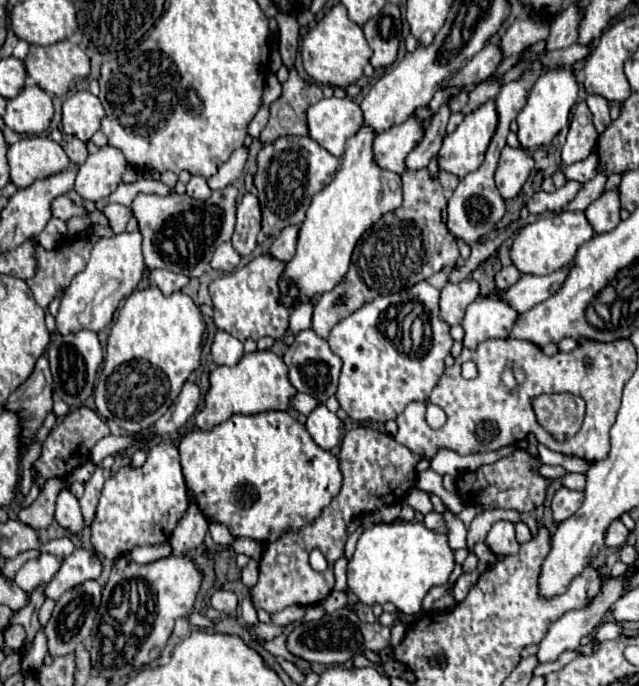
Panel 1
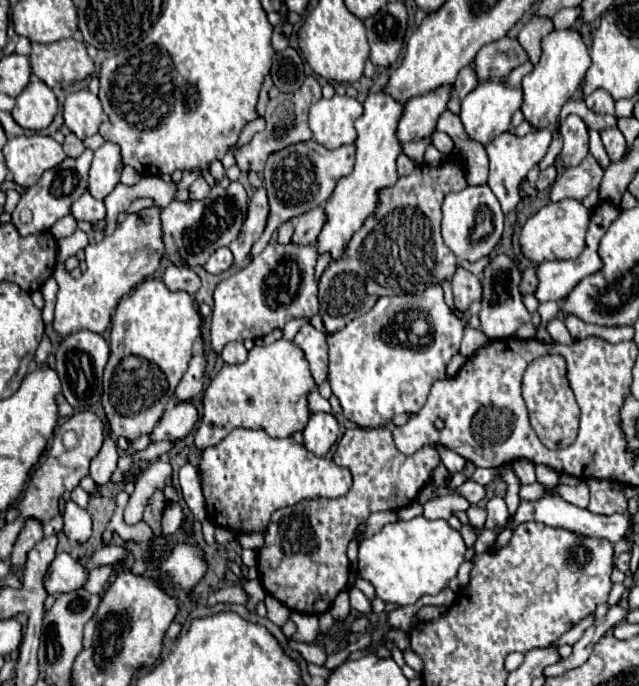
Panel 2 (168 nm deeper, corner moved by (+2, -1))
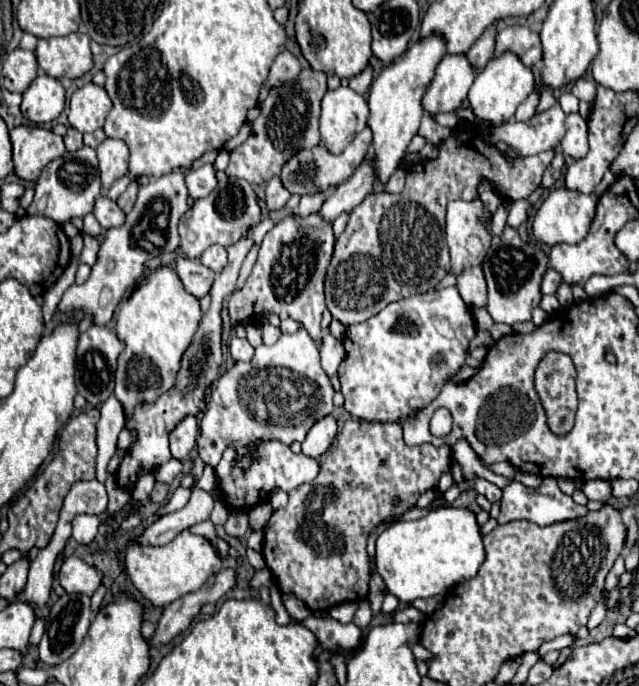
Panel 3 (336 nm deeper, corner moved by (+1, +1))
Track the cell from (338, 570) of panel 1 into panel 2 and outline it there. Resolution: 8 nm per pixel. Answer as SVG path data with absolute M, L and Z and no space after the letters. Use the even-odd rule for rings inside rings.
M342 590L342 592L336 596L336 600L334 600L332 608L330 608L330 614L332 614L336 620L344 620L344 618L350 614L350 602L348 602L348 592L346 592L346 590Z

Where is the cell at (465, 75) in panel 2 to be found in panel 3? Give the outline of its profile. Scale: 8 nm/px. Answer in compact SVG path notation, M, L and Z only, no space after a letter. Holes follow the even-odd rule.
M497 22L493 26L489 26L481 34L481 38L471 46L471 50L467 52L467 58L475 66L477 72L481 68L485 68L485 64L493 58L493 52L495 52L495 36L497 36Z

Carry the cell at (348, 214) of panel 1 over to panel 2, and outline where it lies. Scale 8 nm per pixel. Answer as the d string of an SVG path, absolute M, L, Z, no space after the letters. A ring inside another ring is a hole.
M376 92L366 98L364 114L356 120L358 138L354 142L356 144L354 170L352 170L352 174L340 178L332 196L324 204L326 222L316 238L316 248L318 248L320 256L328 252L334 262L336 262L336 258L342 258L344 246L348 246L352 234L356 230L360 230L360 226L364 224L364 218L368 218L372 214L372 210L376 210L376 206L380 202L378 192L396 184L396 180L398 180L396 156L400 154L400 144L396 140L396 124L398 124L402 110L404 110L402 104L398 104L394 98L386 96L384 92Z

